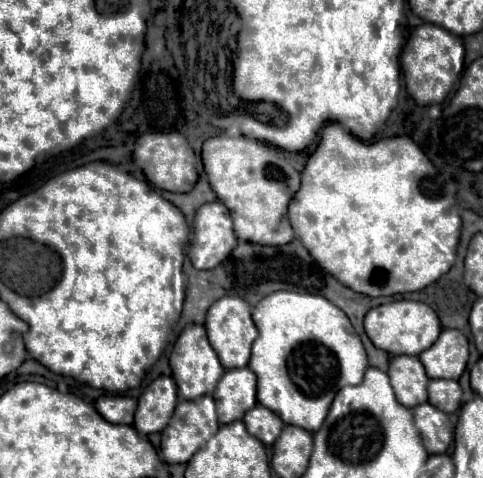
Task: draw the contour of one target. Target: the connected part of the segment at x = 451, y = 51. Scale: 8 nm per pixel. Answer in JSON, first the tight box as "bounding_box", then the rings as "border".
{"bounding_box":[402,24,464,106],"border":[[[420,24],[408,38],[402,50],[402,72],[408,94],[422,106],[442,102],[460,78],[464,70],[464,46],[462,38],[436,26]]]}

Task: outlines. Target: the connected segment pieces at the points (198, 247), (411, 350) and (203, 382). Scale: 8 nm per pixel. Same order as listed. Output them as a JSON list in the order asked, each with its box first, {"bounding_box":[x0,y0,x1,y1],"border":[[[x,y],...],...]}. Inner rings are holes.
[{"bounding_box":[188,200,236,270],"border":[[[214,200],[202,204],[194,220],[194,240],[188,256],[198,270],[216,268],[224,262],[236,246],[232,218],[222,202]]]},{"bounding_box":[364,300,442,356],"border":[[[396,300],[396,302],[382,304],[378,308],[372,308],[364,318],[364,328],[368,338],[374,342],[374,346],[380,350],[386,350],[392,356],[400,356],[400,354],[416,356],[426,348],[430,348],[442,332],[436,312],[432,312],[428,304],[414,302],[414,300]]]},{"bounding_box":[170,324,224,400],"border":[[[192,324],[182,330],[182,334],[178,336],[174,350],[170,354],[170,366],[172,366],[172,378],[176,380],[176,386],[178,386],[178,396],[182,400],[196,400],[200,396],[212,394],[220,376],[224,374],[224,368],[214,352],[214,348],[208,344],[204,326],[198,326],[198,324]]]}]

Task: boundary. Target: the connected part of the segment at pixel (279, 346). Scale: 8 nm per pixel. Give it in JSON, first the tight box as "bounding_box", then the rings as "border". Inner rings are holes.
{"bounding_box":[248,290,368,432],"border":[[[280,290],[260,300],[252,310],[258,338],[252,344],[248,368],[258,376],[258,402],[276,412],[284,424],[316,432],[328,414],[332,396],[342,388],[360,384],[368,368],[366,350],[348,316],[316,294]]]}

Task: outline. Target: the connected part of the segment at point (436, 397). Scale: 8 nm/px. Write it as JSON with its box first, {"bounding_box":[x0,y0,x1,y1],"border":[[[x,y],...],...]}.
{"bounding_box":[428,380,462,412],"border":[[[430,380],[428,402],[442,412],[456,412],[462,402],[462,388],[456,380]]]}

